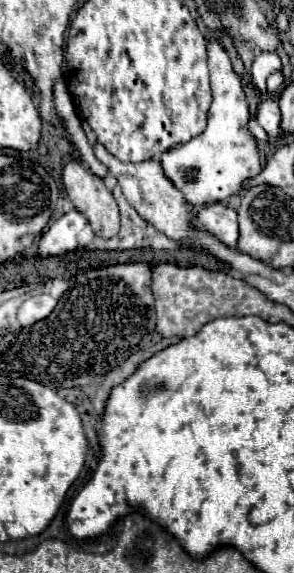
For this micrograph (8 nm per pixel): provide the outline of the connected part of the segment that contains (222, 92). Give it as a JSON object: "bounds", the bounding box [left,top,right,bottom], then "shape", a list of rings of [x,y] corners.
{"bounds":[162,39,262,205],"shape":[[[212,39],[208,45],[208,65],[210,65],[212,105],[208,111],[206,129],[188,143],[168,149],[162,155],[164,173],[184,193],[190,205],[224,201],[236,195],[248,177],[256,177],[256,173],[262,171],[254,137],[248,131],[250,109],[242,91],[240,77],[234,73],[230,57],[216,39]]]}

